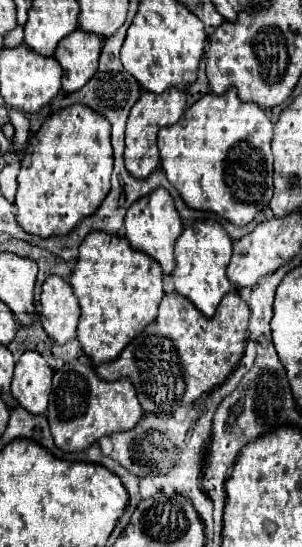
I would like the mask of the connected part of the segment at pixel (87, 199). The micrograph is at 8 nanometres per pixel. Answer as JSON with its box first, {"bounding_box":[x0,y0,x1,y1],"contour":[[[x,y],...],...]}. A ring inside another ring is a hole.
{"bounding_box":[16,105,112,237],"contour":[[[70,105],[50,115],[22,153],[16,193],[18,225],[38,237],[68,235],[108,195],[112,163],[110,121],[104,115],[86,105]]]}

